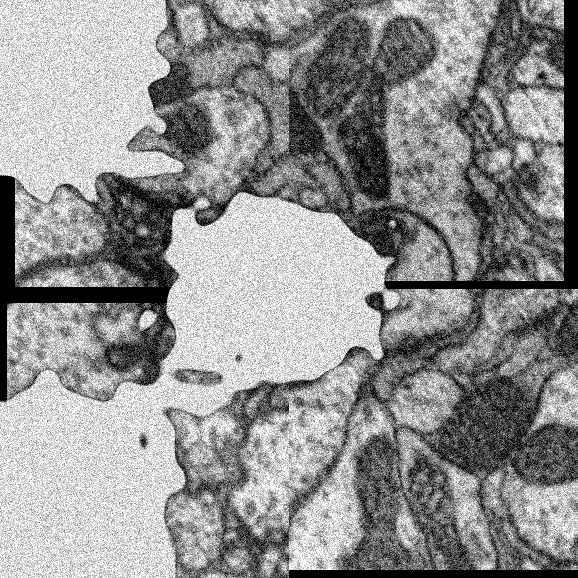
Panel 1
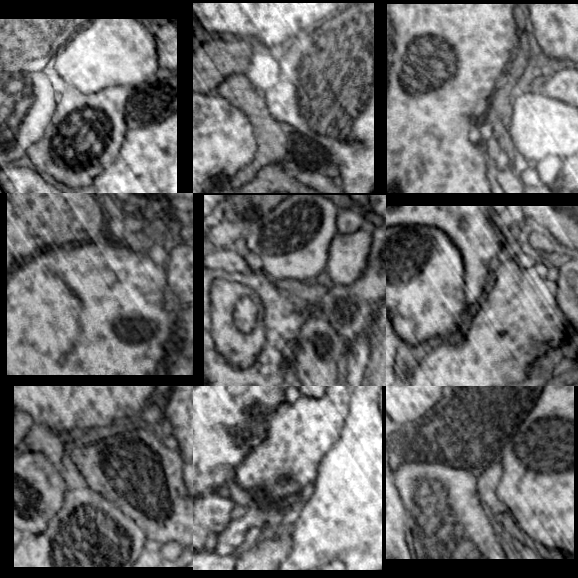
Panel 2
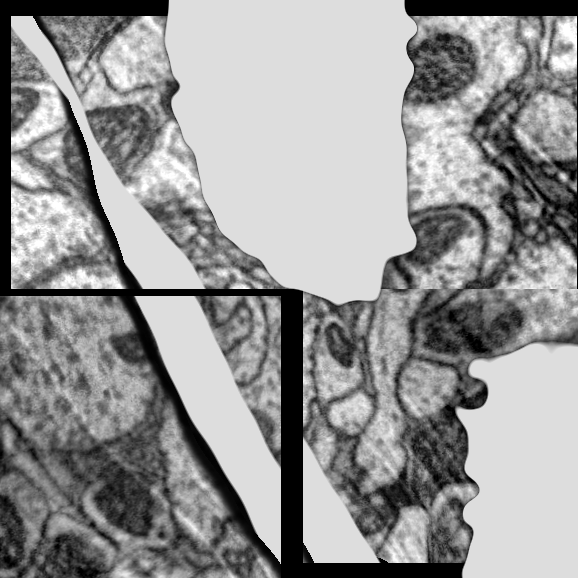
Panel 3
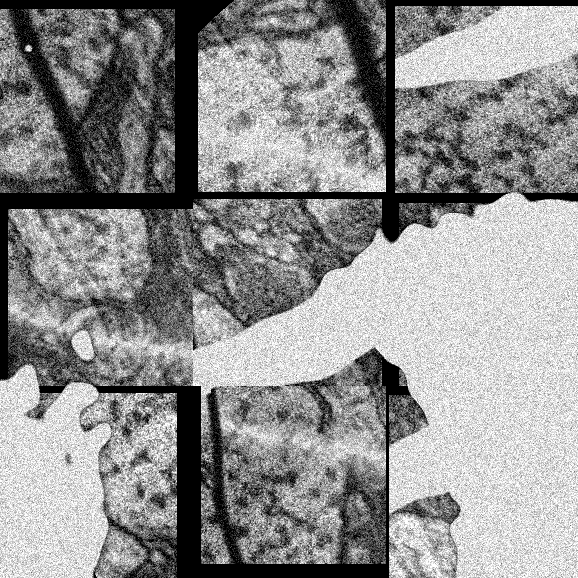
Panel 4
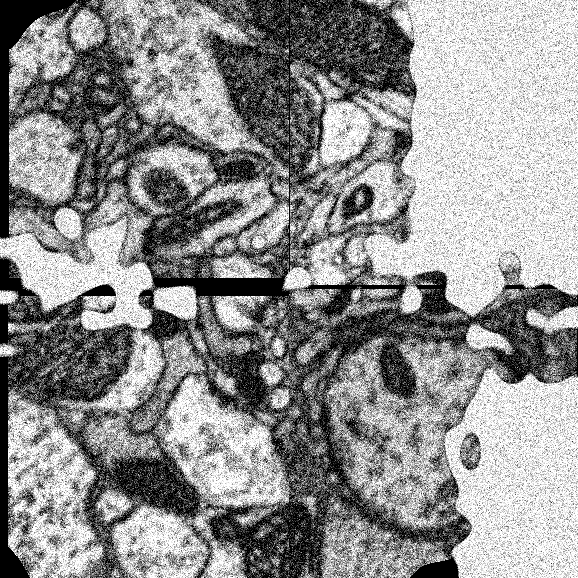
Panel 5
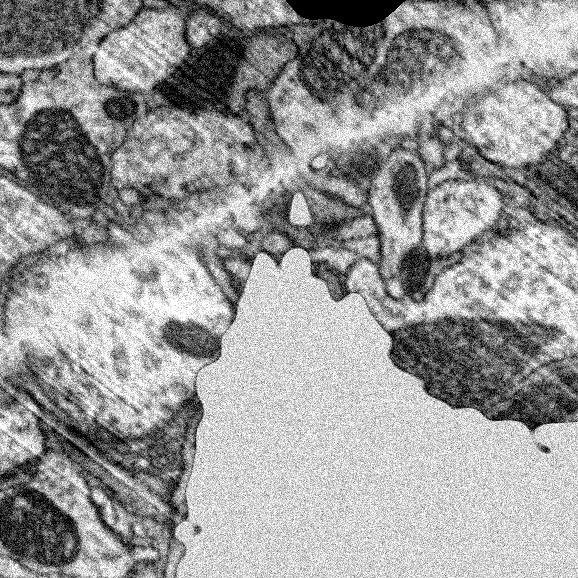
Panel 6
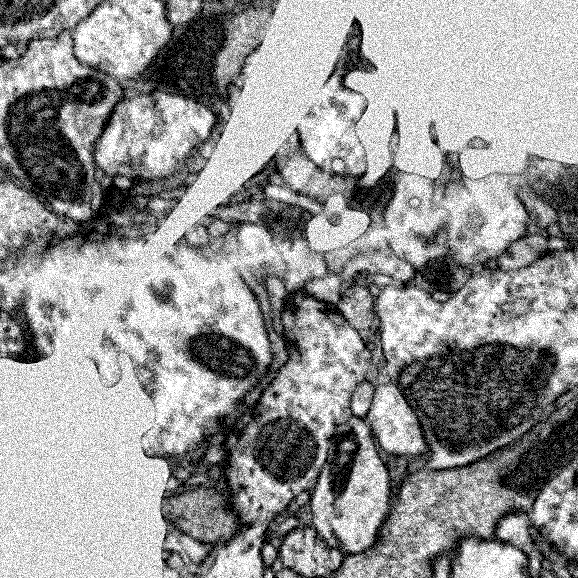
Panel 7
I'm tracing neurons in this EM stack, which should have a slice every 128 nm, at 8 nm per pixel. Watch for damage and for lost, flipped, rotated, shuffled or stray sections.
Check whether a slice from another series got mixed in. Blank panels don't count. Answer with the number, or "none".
4

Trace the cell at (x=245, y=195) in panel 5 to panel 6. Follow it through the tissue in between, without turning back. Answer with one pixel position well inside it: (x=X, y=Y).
(x=396, y=198)

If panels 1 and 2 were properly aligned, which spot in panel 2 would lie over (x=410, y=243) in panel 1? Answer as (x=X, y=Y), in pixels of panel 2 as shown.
(x=425, y=264)

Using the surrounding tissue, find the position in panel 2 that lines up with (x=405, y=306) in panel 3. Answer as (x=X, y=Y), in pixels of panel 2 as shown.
(x=386, y=340)

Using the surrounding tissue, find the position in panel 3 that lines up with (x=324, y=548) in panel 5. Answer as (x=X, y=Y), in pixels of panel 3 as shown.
(x=63, y=204)

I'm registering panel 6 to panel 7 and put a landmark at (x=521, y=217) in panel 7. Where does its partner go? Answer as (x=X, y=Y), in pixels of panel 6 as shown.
(x=502, y=203)

